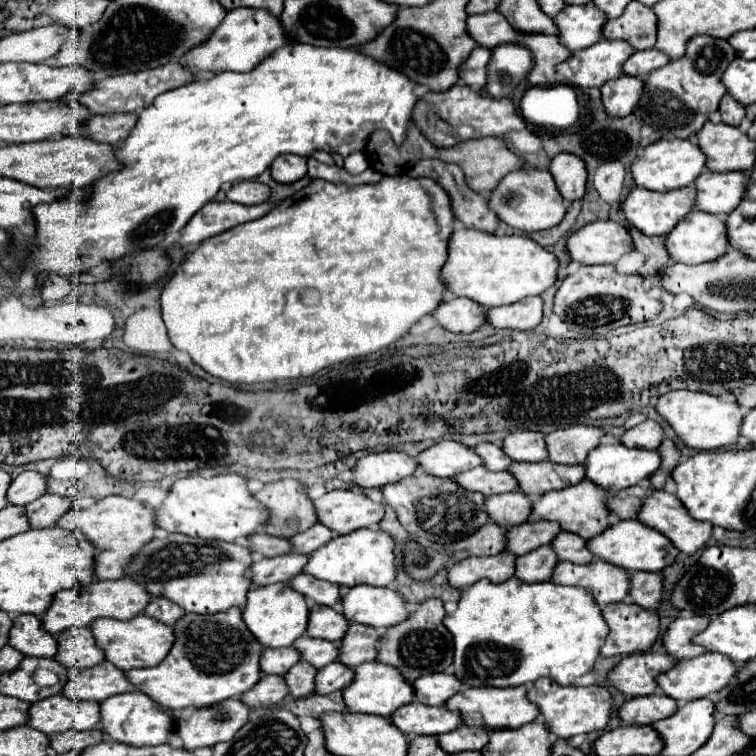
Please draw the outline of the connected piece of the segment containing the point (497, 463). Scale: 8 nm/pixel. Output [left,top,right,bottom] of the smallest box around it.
[474,443,512,471]

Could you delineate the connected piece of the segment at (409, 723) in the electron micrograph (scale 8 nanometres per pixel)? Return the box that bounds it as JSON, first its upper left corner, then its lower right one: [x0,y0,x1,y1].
[390,701,464,735]

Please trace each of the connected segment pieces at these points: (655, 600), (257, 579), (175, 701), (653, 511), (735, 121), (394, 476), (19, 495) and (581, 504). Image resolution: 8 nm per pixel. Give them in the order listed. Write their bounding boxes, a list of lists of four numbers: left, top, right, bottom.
[[630,571,664,609],[252,553,308,585],[128,607,264,711],[638,491,712,555],[718,95,744,127],[354,451,418,487],[8,471,46,505],[528,479,614,539]]

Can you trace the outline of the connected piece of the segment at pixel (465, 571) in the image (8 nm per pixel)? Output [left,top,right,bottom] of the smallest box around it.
[448,551,516,589]

